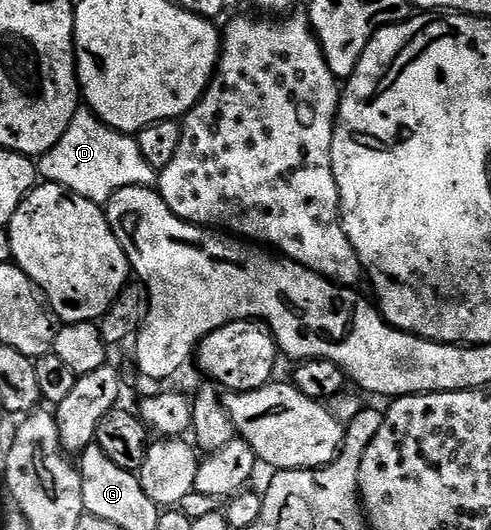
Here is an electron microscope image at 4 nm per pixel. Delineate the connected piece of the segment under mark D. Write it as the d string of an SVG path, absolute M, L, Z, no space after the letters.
M87 106L77 107L66 134L45 156L39 157L38 176L41 181L61 184L82 198L101 206L107 205L108 199L118 190L138 186L150 188L157 183L158 172L142 158L135 135L119 132L103 124Z

